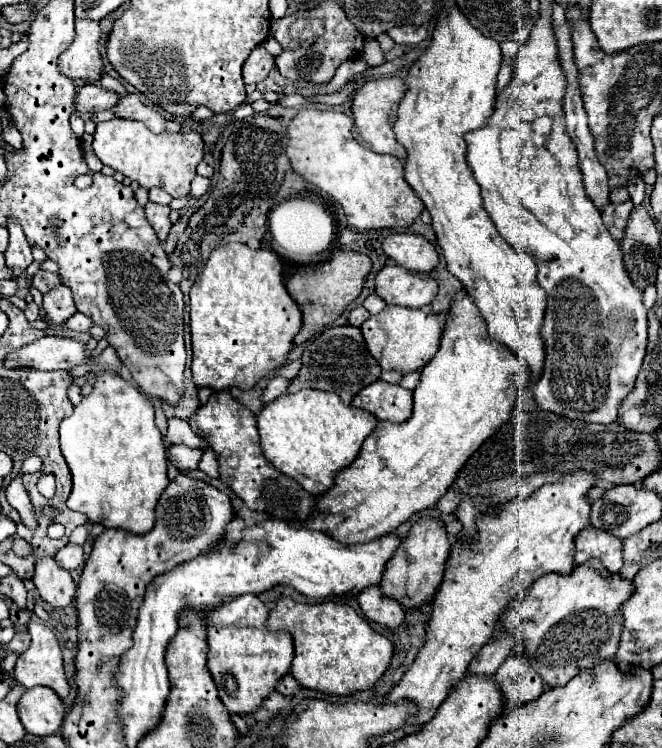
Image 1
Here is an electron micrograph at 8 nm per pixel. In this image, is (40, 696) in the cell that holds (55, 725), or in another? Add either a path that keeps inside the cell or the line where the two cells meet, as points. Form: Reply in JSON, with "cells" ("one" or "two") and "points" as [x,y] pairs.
{"cells":"one","points":[[46,709]]}

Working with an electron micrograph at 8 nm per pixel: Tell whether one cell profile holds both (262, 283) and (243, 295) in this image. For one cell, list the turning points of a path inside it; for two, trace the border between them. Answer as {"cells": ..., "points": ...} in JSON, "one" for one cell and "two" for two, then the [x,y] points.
{"cells":"one","points":[[255,294]]}

